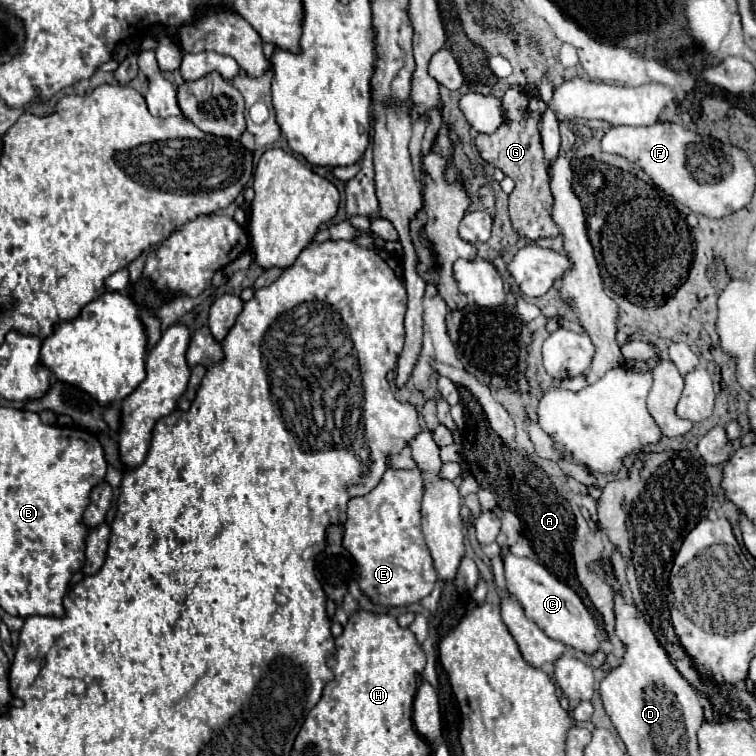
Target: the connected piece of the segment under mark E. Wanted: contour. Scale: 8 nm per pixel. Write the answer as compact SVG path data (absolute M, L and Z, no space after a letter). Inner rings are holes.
M386 470L380 484L366 496L352 498L348 502L348 520L344 524L344 548L354 556L360 566L360 588L376 602L388 606L408 606L412 602L422 600L434 588L438 580L434 572L434 560L430 550L426 548L426 540L422 536L422 516L420 516L420 502L422 502L424 486L420 470Z

